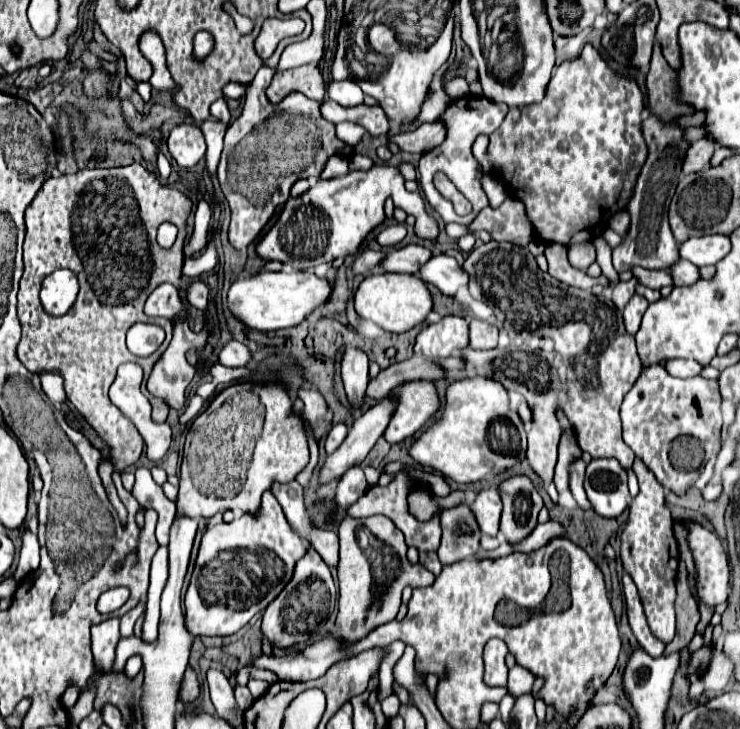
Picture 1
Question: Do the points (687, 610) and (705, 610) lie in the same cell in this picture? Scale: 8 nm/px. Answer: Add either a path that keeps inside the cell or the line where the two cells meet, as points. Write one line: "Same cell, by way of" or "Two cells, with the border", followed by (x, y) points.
Two cells, with the border (697, 634), (696, 627), (700, 621), (700, 612), (698, 604)

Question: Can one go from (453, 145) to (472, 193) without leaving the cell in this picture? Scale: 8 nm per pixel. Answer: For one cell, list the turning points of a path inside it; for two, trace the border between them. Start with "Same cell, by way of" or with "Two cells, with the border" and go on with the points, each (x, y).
Same cell, by way of (464, 169)

